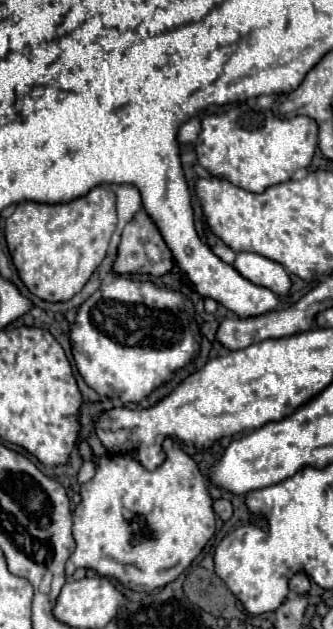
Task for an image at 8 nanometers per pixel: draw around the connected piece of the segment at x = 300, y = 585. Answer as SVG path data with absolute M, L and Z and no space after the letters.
M299 572L299 574L295 574L295 576L289 580L289 588L291 588L291 592L307 594L307 592L309 592L309 588L311 588L311 582L309 582L307 574Z

